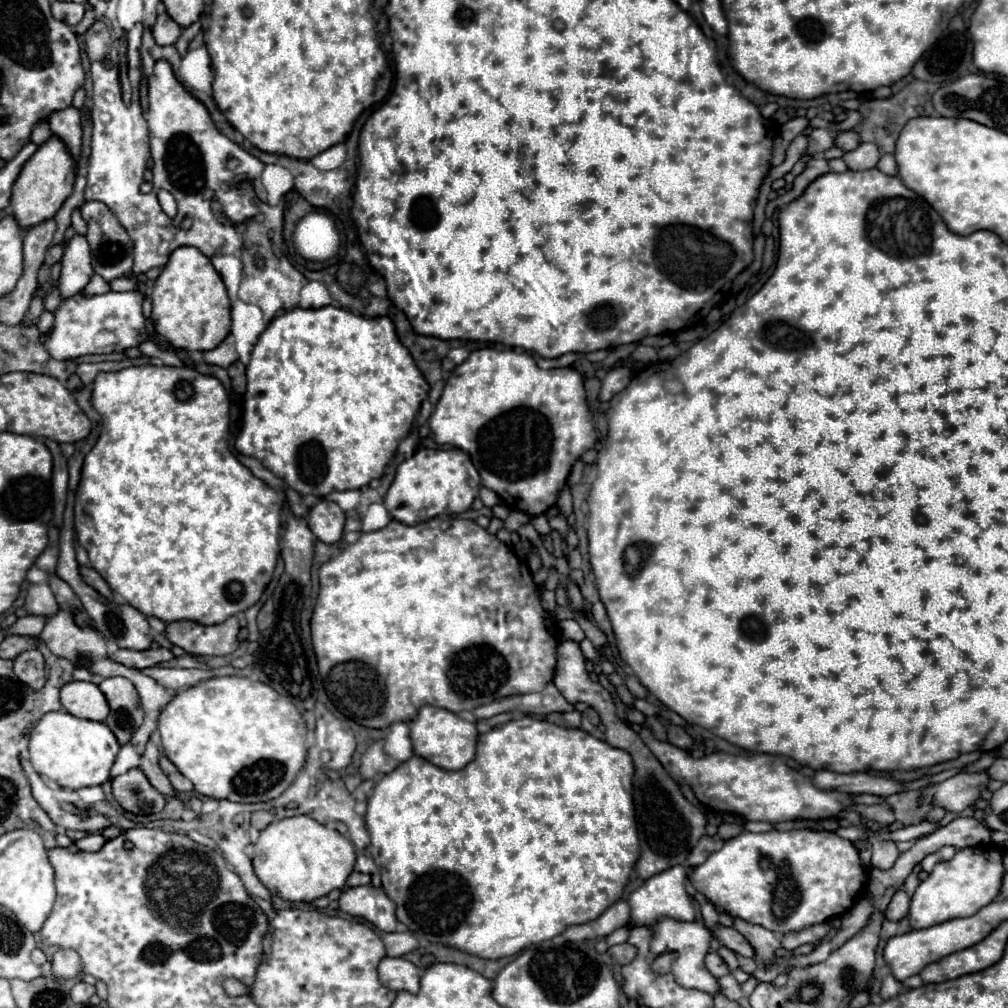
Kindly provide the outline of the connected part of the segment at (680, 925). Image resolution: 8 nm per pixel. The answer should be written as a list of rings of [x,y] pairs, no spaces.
[[[656,920],[656,924],[650,924],[654,932],[654,944],[652,944],[652,956],[674,956],[670,974],[676,978],[676,982],[684,988],[696,988],[708,994],[716,994],[720,990],[718,980],[706,970],[704,956],[710,948],[712,932],[702,922],[680,922],[680,920]]]

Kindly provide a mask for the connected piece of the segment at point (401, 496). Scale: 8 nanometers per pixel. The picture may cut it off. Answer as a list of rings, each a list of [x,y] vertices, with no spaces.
[[[424,448],[398,466],[396,478],[386,492],[384,506],[394,520],[412,526],[440,514],[466,512],[478,496],[478,488],[480,476],[466,452],[458,448]]]

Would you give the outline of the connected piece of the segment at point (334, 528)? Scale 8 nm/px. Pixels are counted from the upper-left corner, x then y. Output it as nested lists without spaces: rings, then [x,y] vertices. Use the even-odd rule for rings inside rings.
[[[320,500],[316,506],[310,508],[306,520],[312,534],[326,544],[334,544],[342,538],[346,516],[336,502]]]

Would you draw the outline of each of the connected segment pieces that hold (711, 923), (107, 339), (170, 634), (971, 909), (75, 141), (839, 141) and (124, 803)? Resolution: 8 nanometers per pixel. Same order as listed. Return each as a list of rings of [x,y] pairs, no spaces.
[[[706,902],[706,904],[702,904],[702,916],[704,916],[704,924],[710,928],[710,930],[714,930],[716,926],[718,926],[718,910],[710,904],[710,902]]]
[[[82,292],[64,298],[54,312],[54,326],[44,334],[44,348],[56,360],[74,360],[88,354],[112,354],[140,346],[148,340],[140,292],[106,292],[86,296]]]
[[[230,616],[222,624],[202,626],[196,622],[172,622],[166,626],[166,638],[194,656],[226,656],[238,648],[240,624]]]
[[[996,844],[988,846],[974,846],[974,848],[962,848],[956,852],[956,856],[948,862],[936,864],[936,868],[930,872],[930,876],[920,882],[912,896],[910,904],[910,924],[912,928],[930,928],[936,924],[942,924],[952,918],[972,916],[982,906],[990,904],[1002,890],[1002,878],[1004,878],[1004,850]]]
[[[66,108],[60,112],[54,112],[48,118],[50,130],[56,138],[62,140],[66,150],[78,158],[80,156],[80,142],[82,142],[82,126],[80,126],[80,112],[76,108]]]
[[[856,130],[840,132],[840,134],[836,136],[836,146],[838,146],[840,150],[844,150],[844,152],[850,152],[850,150],[858,148],[858,144],[860,144],[860,136],[858,136]]]
[[[140,768],[112,778],[114,800],[132,814],[158,814],[166,808],[166,796],[156,792]]]

